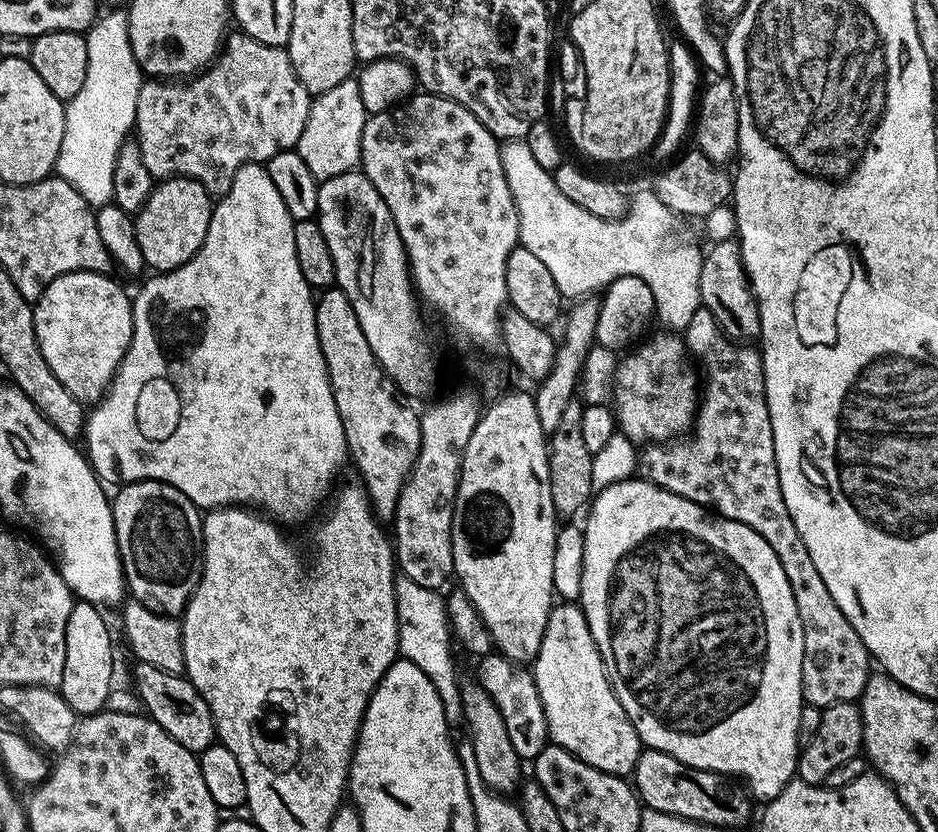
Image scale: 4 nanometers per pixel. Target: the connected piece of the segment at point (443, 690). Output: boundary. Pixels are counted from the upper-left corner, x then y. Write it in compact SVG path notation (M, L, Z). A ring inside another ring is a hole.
M403 574L396 577L396 609L400 615L400 650L399 655L404 656L417 668L420 676L430 678L434 690L438 690L438 698L442 698L442 710L446 714L449 725L458 726L464 724L464 711L462 710L462 698L460 697L460 680L456 676L456 664L452 661L452 648L454 649L454 637L448 623L448 609L443 595L435 588L418 586L418 582L410 582Z

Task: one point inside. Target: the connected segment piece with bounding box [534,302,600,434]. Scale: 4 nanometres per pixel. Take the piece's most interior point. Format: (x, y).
(555, 393)

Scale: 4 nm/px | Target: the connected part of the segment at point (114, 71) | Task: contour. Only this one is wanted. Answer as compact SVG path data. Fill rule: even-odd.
M127 11L108 12L99 17L86 33L86 82L82 82L82 90L67 101L64 109L64 137L60 153L56 159L55 175L66 180L82 194L86 203L103 206L112 200L112 183L114 182L114 162L125 147L124 139L136 126L136 107L142 83L142 69L136 61L134 50L130 46L130 30L128 29Z

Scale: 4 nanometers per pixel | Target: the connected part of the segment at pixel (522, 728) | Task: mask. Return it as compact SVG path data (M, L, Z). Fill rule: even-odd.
M495 650L486 656L479 657L475 664L474 679L482 686L482 690L486 690L486 694L490 694L490 698L494 698L494 706L498 706L506 722L510 742L514 742L514 750L518 750L521 761L535 760L537 754L550 743L546 710L538 694L535 675L527 667L517 666Z

